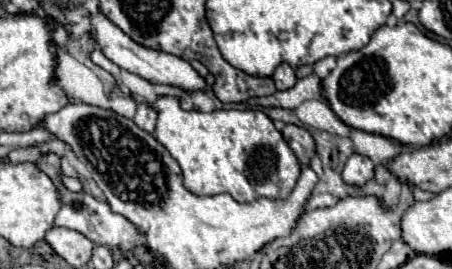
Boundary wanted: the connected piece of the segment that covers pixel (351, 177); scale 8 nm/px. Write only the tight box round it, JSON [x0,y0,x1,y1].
[343,154,373,186]

